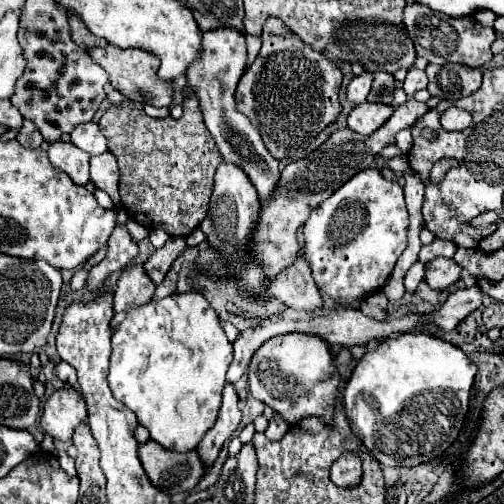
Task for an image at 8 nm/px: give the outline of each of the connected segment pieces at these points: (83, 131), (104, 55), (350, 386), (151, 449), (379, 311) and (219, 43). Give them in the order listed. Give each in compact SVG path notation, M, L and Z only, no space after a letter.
M86 122L82 126L76 126L70 136L72 136L72 144L88 154L104 154L108 150L106 138L98 130L96 122Z
M106 46L106 48L92 48L88 50L92 60L96 64L100 64L108 76L110 76L110 84L122 92L126 98L134 100L134 102L144 102L144 104L152 104L158 108L170 106L172 102L172 82L160 82L158 78L158 58L146 50L136 50L136 48L128 48L128 50L120 50L116 46Z
M422 332L400 334L380 342L374 350L366 350L352 376L344 386L344 410L350 422L352 432L362 440L364 448L382 464L382 466L418 466L430 462L444 454L446 448L458 438L466 416L468 416L468 398L474 384L476 366L468 356L452 346L446 340L430 338Z
M148 440L138 446L138 458L150 482L164 494L190 492L204 474L204 464L196 450L184 454L170 452Z
M378 290L376 294L368 294L366 298L360 300L360 310L374 320L386 320L386 296L382 290Z
M228 26L220 30L208 30L202 34L200 58L196 58L196 62L192 62L192 66L188 68L186 80L200 102L204 124L214 136L224 160L240 166L256 186L260 200L266 202L276 188L276 182L280 178L280 168L278 168L278 160L274 160L272 154L266 150L258 130L248 122L244 114L236 110L234 104L236 84L246 70L246 62L248 62L246 34L242 30L232 30Z

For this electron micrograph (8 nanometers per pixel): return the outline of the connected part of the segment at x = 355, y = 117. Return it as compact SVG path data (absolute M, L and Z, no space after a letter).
M362 102L360 106L356 106L350 116L348 116L348 128L352 128L354 132L362 134L362 136L370 136L376 128L380 128L392 114L392 106L386 104L370 104L370 102Z

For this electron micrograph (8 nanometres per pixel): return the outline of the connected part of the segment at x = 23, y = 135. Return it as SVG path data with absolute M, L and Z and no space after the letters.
M24 120L24 126L20 128L16 140L18 140L22 146L26 146L26 148L38 148L44 138L42 138L42 134L38 132L38 128L36 128L30 120Z

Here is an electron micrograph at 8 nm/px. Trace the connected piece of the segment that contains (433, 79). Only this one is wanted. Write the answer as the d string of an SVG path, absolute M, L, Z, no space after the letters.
M428 64L426 74L430 78L428 92L444 100L458 100L474 94L480 88L482 72L464 64Z

